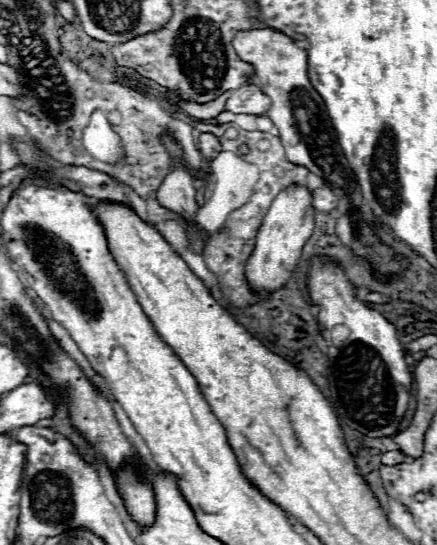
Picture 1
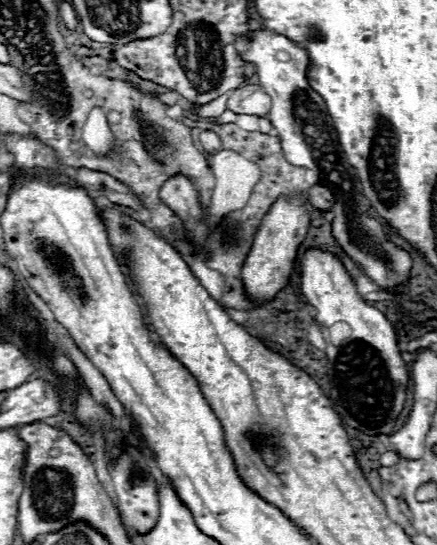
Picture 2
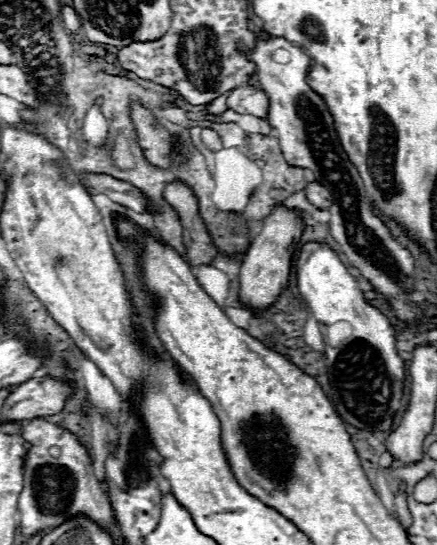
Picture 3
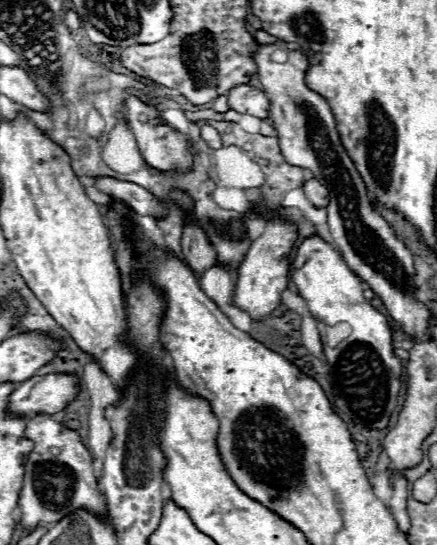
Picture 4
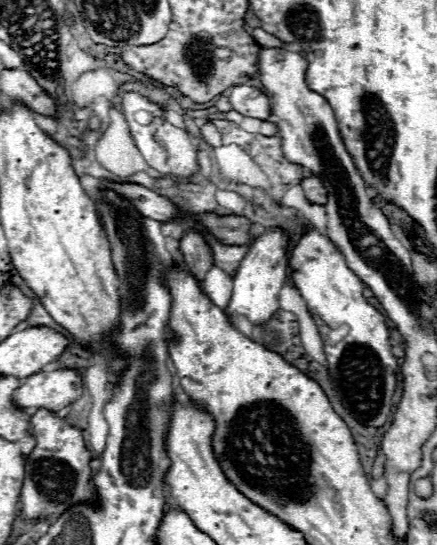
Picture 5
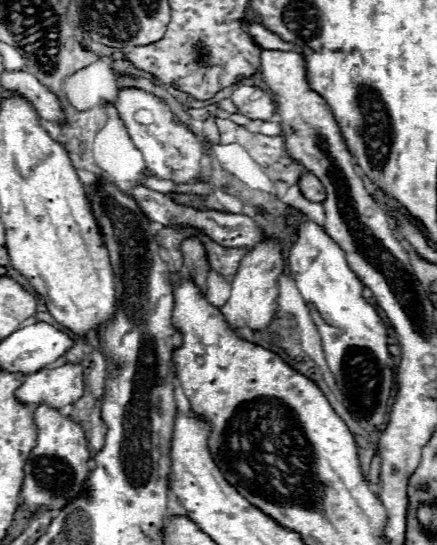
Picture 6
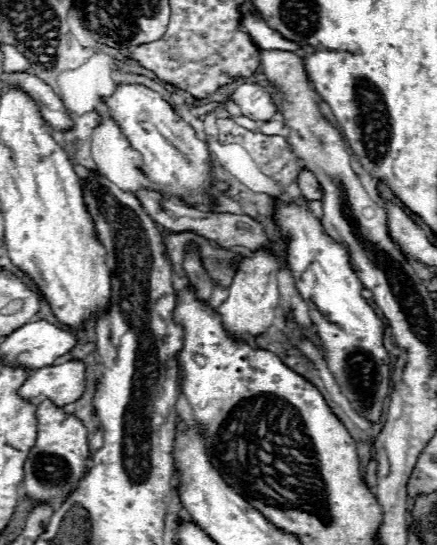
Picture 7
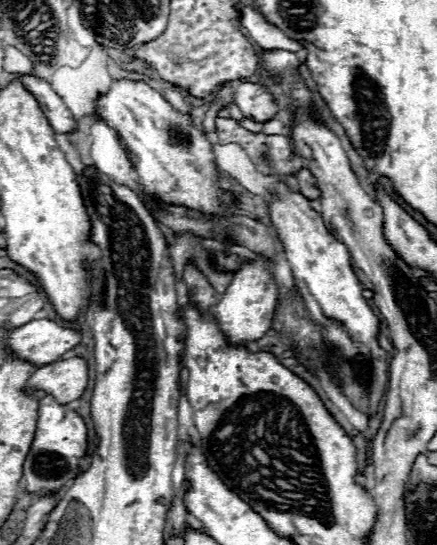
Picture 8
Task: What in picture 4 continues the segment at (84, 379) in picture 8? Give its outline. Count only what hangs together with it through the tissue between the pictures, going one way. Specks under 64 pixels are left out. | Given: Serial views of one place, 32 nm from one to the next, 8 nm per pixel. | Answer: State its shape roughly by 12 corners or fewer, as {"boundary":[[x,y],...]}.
{"boundary":[[74,374],[28,378],[10,410],[56,414],[80,392]]}

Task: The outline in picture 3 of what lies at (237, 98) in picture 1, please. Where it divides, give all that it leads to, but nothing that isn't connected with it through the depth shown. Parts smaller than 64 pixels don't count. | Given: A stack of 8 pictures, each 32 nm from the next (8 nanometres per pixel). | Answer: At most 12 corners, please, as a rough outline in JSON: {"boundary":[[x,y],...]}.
{"boundary":[[238,86],[228,108],[266,118],[270,100],[260,88]]}

